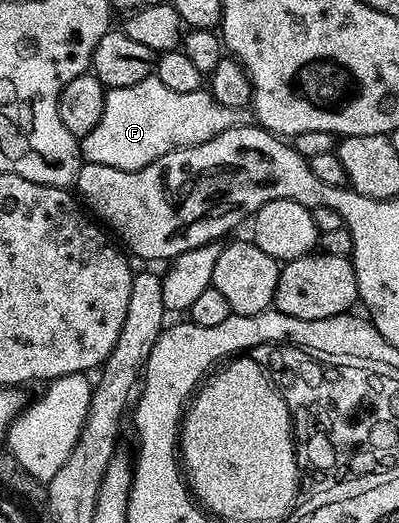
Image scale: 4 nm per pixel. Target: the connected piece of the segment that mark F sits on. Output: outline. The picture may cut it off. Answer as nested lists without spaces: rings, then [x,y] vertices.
[[[152,74],[145,77],[145,81],[137,81],[137,85],[112,87],[107,91],[101,121],[93,125],[89,134],[82,136],[81,155],[88,163],[109,165],[113,169],[126,171],[140,171],[145,165],[157,161],[157,157],[165,157],[165,153],[201,145],[201,141],[213,141],[217,133],[225,133],[225,129],[230,127],[250,124],[252,119],[250,110],[221,105],[221,101],[211,96],[210,90],[200,89],[193,93],[177,93],[174,89],[167,88],[155,74]]]

